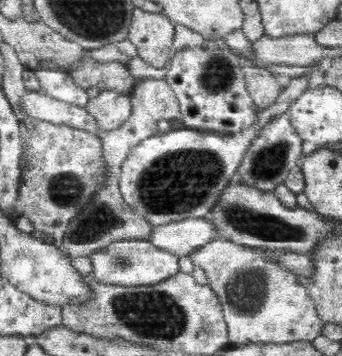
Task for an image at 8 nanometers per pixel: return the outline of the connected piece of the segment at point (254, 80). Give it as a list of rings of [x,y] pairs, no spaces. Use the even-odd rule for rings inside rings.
[[[244,64],[243,74],[248,92],[261,110],[275,103],[275,100],[283,91],[277,82],[277,75],[271,74],[268,69]]]

